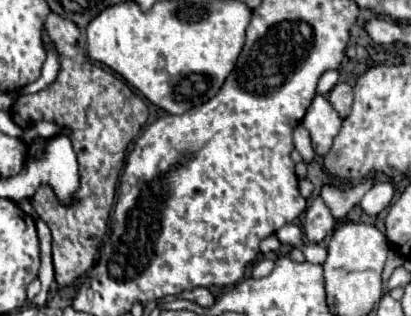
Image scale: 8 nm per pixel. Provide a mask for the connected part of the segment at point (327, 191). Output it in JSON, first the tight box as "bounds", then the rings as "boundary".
{"bounds":[320,178,376,220],"boundary":[[[368,178],[368,180],[364,180],[362,184],[356,184],[356,186],[346,188],[346,190],[324,184],[320,196],[324,198],[324,202],[326,202],[326,206],[330,208],[332,216],[334,216],[336,220],[340,220],[340,218],[344,218],[344,216],[352,210],[352,206],[354,206],[356,202],[360,202],[360,198],[362,198],[374,184],[376,184],[376,178]]]}

